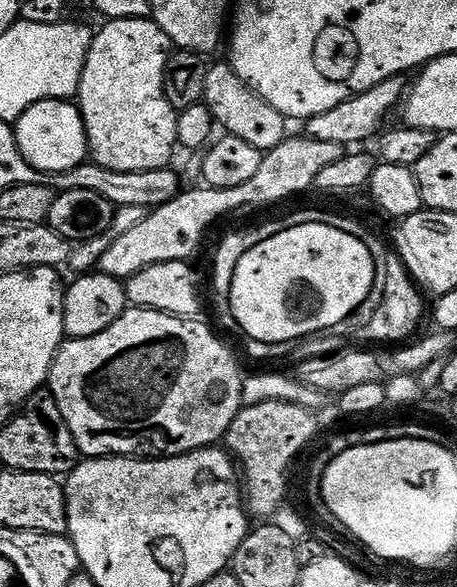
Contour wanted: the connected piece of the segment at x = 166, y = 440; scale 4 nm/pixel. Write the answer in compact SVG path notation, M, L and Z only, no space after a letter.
M125 307L124 313L106 330L98 330L98 334L89 336L74 336L60 341L56 347L56 353L52 359L52 365L48 368L46 391L58 402L58 410L62 410L62 418L66 426L70 426L70 434L76 443L77 453L84 458L95 458L97 456L134 456L137 458L159 458L162 456L177 456L183 452L189 452L195 448L206 448L215 445L228 431L230 422L239 414L243 394L243 379L232 352L200 321L200 318L189 318L187 316L175 316L149 308Z

